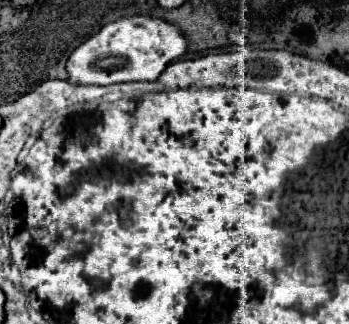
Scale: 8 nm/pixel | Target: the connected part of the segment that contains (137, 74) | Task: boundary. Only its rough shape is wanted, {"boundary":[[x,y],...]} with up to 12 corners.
{"boundary":[[164,20],[102,26],[68,62],[72,84],[154,82],[186,50]]}

